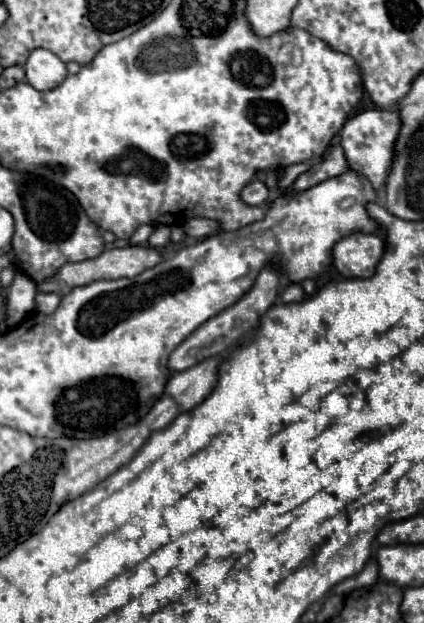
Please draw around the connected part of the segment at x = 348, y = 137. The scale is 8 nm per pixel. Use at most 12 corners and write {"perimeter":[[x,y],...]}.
{"perimeter":[[373,108],[341,130],[347,166],[383,188],[397,112]]}

